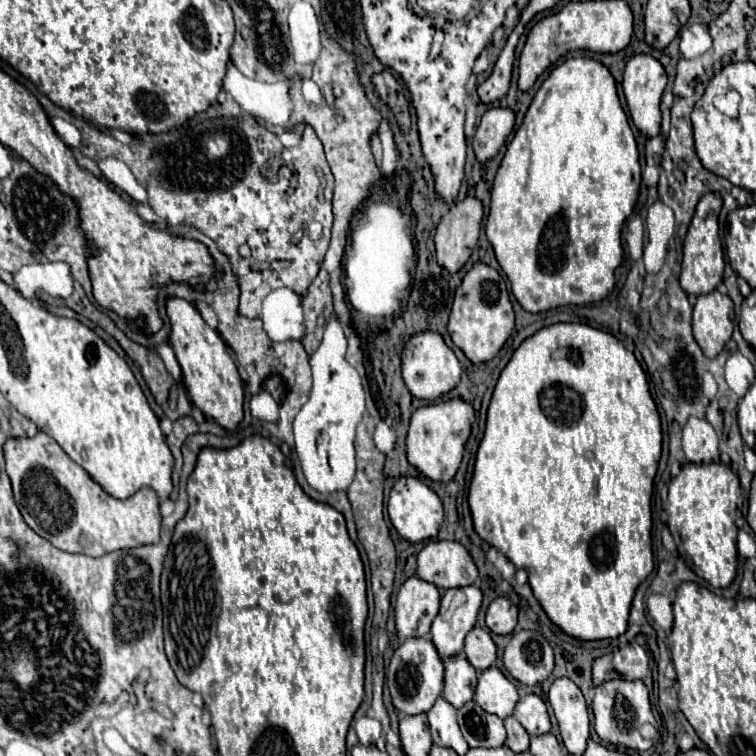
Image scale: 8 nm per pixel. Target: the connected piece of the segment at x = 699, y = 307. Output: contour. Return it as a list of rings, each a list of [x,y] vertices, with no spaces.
[[[712,290],[694,304],[694,338],[708,358],[718,356],[734,330],[734,304],[728,294]]]

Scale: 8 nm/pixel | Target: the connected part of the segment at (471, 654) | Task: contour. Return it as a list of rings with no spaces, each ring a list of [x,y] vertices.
[[[474,626],[470,630],[470,634],[466,636],[466,644],[464,644],[464,654],[468,658],[468,662],[478,670],[488,670],[494,662],[496,662],[496,644],[490,638],[490,632]]]

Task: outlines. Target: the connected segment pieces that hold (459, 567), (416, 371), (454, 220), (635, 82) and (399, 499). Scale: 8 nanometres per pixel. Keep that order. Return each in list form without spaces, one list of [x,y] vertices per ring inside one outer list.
[[[436,540],[428,542],[418,554],[416,576],[436,584],[438,590],[448,590],[474,584],[478,570],[460,542]]]
[[[422,332],[408,340],[402,352],[402,378],[412,392],[412,396],[420,400],[436,400],[442,394],[450,392],[462,376],[462,364],[458,362],[456,354],[444,344],[442,336],[436,332]]]
[[[466,196],[462,202],[456,202],[450,212],[440,220],[436,228],[436,260],[442,268],[446,268],[450,274],[456,274],[472,256],[472,250],[478,244],[480,236],[480,226],[482,226],[482,202],[476,200],[474,196]]]
[[[638,54],[626,62],[622,90],[626,96],[626,104],[628,104],[632,122],[646,138],[654,138],[660,132],[660,118],[662,118],[660,116],[660,96],[664,92],[664,86],[666,86],[666,72],[664,72],[662,64],[658,60],[654,60],[652,56]]]
[[[402,476],[396,480],[396,484],[390,492],[388,516],[390,516],[390,522],[396,528],[396,532],[404,540],[416,544],[416,542],[422,542],[426,538],[434,538],[438,534],[438,528],[440,528],[442,518],[444,518],[444,508],[442,508],[438,494],[434,490],[430,490],[422,480],[412,478],[412,476]]]

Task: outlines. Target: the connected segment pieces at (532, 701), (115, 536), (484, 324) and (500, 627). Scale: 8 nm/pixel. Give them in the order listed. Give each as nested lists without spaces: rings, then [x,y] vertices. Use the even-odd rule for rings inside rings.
[[[528,694],[518,702],[514,710],[514,718],[524,726],[524,730],[530,736],[542,736],[550,732],[550,718],[548,718],[546,704],[536,694]]]
[[[38,430],[34,438],[28,436],[8,438],[4,442],[4,460],[6,460],[6,472],[12,480],[14,500],[26,524],[56,548],[64,552],[86,554],[86,556],[102,556],[106,552],[114,552],[120,548],[136,548],[140,544],[156,544],[156,540],[160,540],[160,512],[158,512],[160,498],[152,488],[140,488],[136,494],[132,494],[126,500],[118,500],[110,496],[46,432]]]
[[[476,264],[464,276],[454,296],[454,306],[448,322],[452,342],[466,354],[468,360],[472,360],[474,364],[484,364],[502,350],[512,330],[514,330],[514,310],[508,298],[506,282],[502,282],[500,274],[494,268],[486,264]]]
[[[496,598],[486,612],[486,626],[500,636],[506,636],[514,630],[518,622],[518,608],[506,600],[506,598]]]

